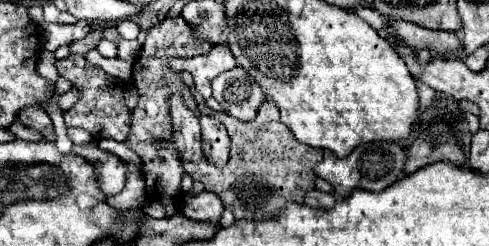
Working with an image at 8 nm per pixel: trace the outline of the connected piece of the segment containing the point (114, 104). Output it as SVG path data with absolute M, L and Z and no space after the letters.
M70 54L64 60L56 60L56 68L60 76L68 78L80 90L78 102L68 112L64 112L66 126L82 128L90 132L96 140L114 138L118 142L124 142L130 132L130 110L124 106L122 100L122 82L106 74L102 68L92 66L84 56L76 56L76 54Z

